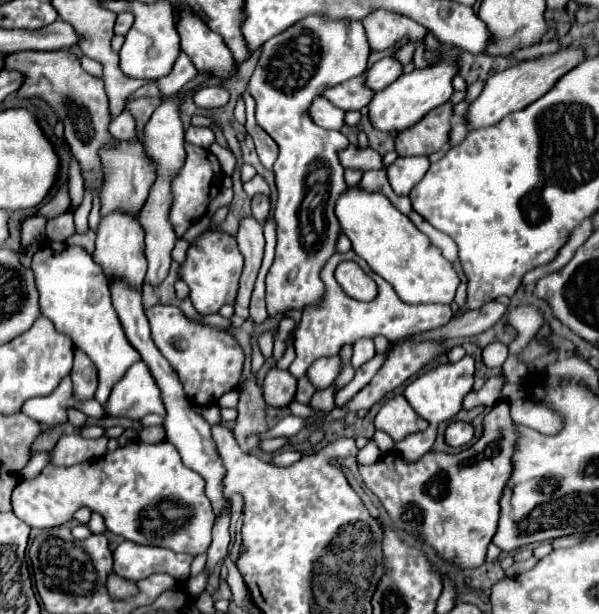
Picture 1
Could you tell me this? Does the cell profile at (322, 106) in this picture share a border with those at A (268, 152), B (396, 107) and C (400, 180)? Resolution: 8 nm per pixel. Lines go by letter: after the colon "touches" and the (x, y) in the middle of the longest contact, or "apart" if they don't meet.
A: apart
B: apart
C: apart

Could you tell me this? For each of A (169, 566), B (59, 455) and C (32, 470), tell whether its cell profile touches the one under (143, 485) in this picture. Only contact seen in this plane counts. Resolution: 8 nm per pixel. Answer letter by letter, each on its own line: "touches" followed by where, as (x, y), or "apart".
A: touches (160, 546)
B: touches (83, 461)
C: touches (35, 475)

